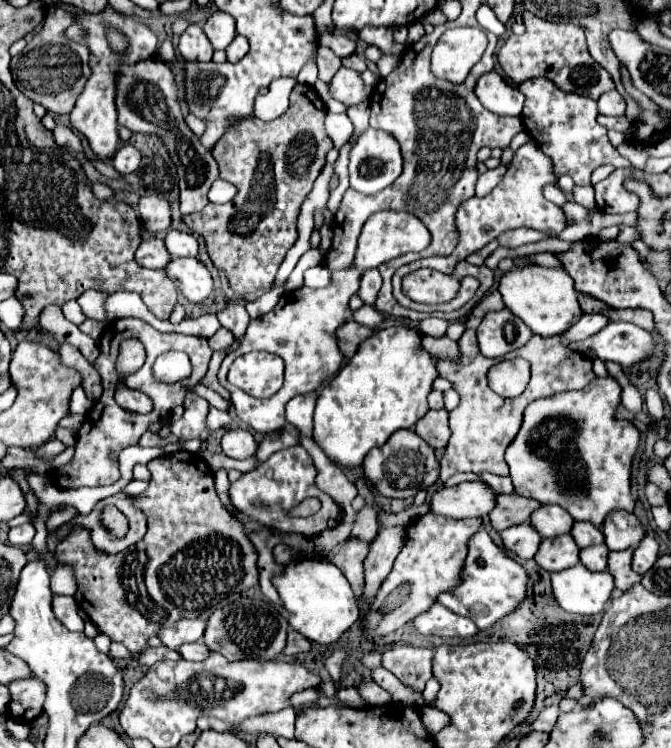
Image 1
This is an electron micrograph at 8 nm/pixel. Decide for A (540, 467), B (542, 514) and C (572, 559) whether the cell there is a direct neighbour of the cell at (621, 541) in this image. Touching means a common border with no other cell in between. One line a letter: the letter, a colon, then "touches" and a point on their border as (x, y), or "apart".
A: touches (613, 511)
B: apart
C: apart

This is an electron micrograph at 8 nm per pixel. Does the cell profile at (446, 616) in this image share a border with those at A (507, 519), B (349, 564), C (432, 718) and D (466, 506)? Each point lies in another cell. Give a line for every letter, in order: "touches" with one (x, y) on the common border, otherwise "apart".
A: apart
B: apart
C: apart
D: apart

